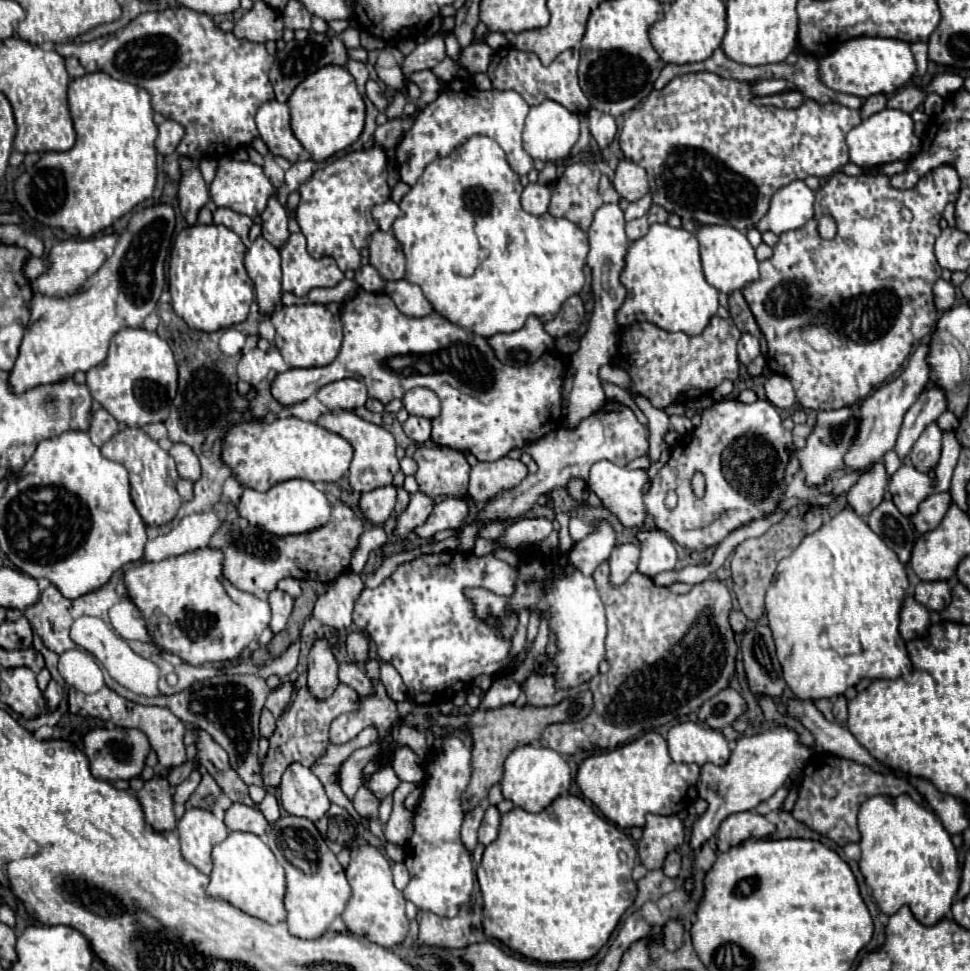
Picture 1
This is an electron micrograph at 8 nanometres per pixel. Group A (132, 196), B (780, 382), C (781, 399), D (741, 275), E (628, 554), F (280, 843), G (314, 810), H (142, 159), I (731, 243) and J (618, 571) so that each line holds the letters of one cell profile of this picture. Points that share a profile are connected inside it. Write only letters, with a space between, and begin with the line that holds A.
A H
B C
D I
E J
F
G

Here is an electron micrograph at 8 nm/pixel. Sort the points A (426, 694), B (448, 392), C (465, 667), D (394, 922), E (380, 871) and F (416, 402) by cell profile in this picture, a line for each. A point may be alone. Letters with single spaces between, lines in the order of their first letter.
A C
B
D E
F

